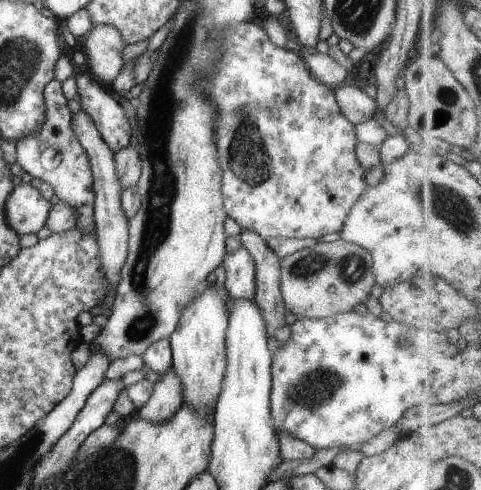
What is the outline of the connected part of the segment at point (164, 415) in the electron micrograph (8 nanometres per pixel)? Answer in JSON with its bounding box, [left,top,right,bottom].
[136,368,182,422]

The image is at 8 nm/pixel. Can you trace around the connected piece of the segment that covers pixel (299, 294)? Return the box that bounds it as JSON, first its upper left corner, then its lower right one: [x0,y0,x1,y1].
[279,238,376,319]

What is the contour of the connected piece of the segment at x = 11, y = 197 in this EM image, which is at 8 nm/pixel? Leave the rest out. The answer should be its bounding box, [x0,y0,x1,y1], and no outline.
[4,183,50,237]

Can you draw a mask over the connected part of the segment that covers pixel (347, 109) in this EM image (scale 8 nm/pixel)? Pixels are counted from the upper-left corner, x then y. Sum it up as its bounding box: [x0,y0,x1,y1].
[333,82,376,125]

